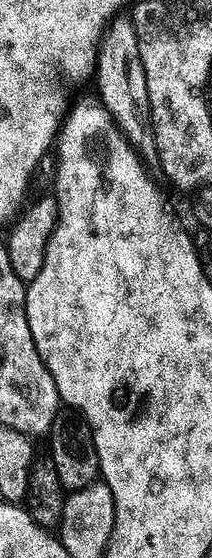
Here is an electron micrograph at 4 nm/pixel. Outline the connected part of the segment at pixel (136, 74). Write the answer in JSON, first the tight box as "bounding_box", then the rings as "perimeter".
{"bounding_box":[98,16,151,138],"perimeter":[[[117,16],[107,26],[100,45],[98,57],[98,95],[100,101],[108,101],[110,109],[116,111],[119,124],[127,138],[134,138],[136,131],[151,124],[150,96],[148,95],[147,75],[144,73],[144,53],[142,43],[137,39],[134,22],[129,17]]]}

